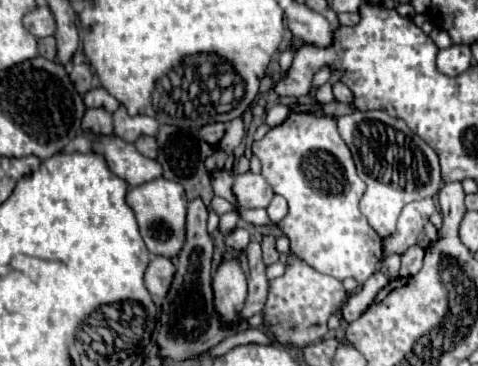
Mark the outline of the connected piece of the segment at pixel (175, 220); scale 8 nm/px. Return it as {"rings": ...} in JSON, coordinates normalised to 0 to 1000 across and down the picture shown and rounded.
{"rings":[[[328,486],[308,503],[282,508],[266,530],[266,557],[278,568],[291,634],[316,694],[362,705],[379,689],[387,667],[387,579],[391,579],[391,536],[379,503],[362,503],[358,492]]]}

